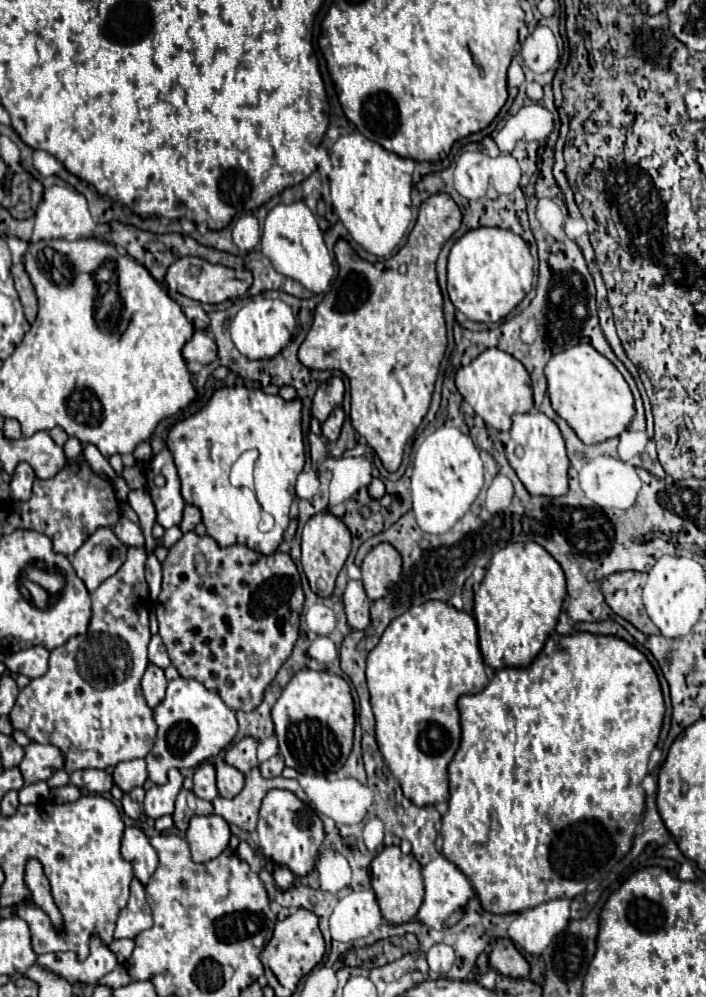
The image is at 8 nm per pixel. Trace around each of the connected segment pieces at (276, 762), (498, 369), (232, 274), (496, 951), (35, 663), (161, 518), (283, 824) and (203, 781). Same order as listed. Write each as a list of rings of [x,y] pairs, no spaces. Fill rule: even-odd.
[[[277,755],[277,757],[271,757],[271,759],[263,761],[263,763],[259,765],[259,771],[261,771],[261,775],[263,775],[265,779],[271,779],[271,777],[279,777],[281,771],[283,771],[283,767],[285,767],[283,757]]]
[[[485,349],[477,359],[473,359],[467,367],[461,367],[455,377],[457,389],[463,399],[475,409],[475,413],[485,421],[485,425],[497,431],[511,429],[511,415],[527,413],[533,409],[533,391],[531,379],[521,361],[501,349]]]
[[[181,257],[175,261],[165,275],[169,289],[201,303],[221,303],[231,297],[243,297],[253,283],[253,275],[247,269],[231,269],[225,265],[213,265],[201,257]]]
[[[497,939],[489,955],[489,963],[495,971],[511,979],[525,979],[529,975],[529,963],[509,939]]]
[[[31,647],[5,657],[5,665],[11,673],[21,673],[29,679],[37,679],[47,671],[49,651],[45,647]]]
[[[163,447],[157,455],[153,455],[143,471],[149,495],[157,509],[157,523],[165,529],[179,525],[185,501],[179,491],[181,483],[169,449]]]
[[[271,789],[263,797],[259,809],[257,835],[263,855],[275,865],[287,865],[297,877],[305,877],[313,871],[319,855],[319,847],[325,839],[323,823],[317,817],[317,813],[287,789]]]
[[[201,763],[195,769],[193,793],[201,799],[207,799],[207,801],[213,801],[219,795],[217,785],[215,785],[215,767],[211,763]]]

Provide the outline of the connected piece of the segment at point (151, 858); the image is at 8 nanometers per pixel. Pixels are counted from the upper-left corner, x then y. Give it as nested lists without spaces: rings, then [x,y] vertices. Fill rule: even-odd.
[[[129,827],[125,829],[123,841],[121,841],[121,855],[125,861],[129,861],[133,865],[133,875],[147,885],[149,877],[153,875],[153,871],[157,869],[157,851],[151,847],[149,839],[145,837],[145,833],[137,827]]]

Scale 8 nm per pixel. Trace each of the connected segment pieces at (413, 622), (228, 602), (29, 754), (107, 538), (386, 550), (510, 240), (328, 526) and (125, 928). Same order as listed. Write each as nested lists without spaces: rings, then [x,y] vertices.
[[[427,601],[399,615],[385,629],[377,647],[367,657],[367,685],[375,713],[375,737],[389,771],[400,784],[404,796],[417,807],[449,801],[447,765],[459,749],[461,725],[457,699],[465,693],[479,693],[489,683],[483,655],[479,651],[477,623],[473,615],[457,611],[443,601]]]
[[[189,531],[169,549],[167,559],[163,561],[163,583],[161,583],[161,593],[157,599],[155,613],[157,613],[157,621],[159,621],[159,635],[169,651],[171,665],[179,671],[179,675],[185,679],[197,679],[203,685],[207,685],[207,689],[217,691],[219,697],[225,701],[225,705],[235,711],[253,711],[263,701],[263,693],[265,693],[267,685],[275,679],[279,667],[287,661],[287,657],[293,651],[293,645],[299,637],[299,617],[303,611],[303,601],[305,601],[305,595],[301,589],[301,577],[299,577],[299,571],[297,571],[293,559],[287,553],[275,551],[273,555],[263,555],[263,553],[257,553],[257,551],[245,547],[245,545],[219,547],[213,537],[209,537],[209,535],[199,537],[197,533]]]
[[[29,743],[25,747],[25,757],[19,765],[19,771],[23,775],[25,785],[31,785],[37,781],[47,781],[55,771],[63,769],[63,765],[65,757],[59,747]]]
[[[101,527],[75,551],[71,565],[89,593],[93,593],[111,573],[117,573],[125,559],[127,545],[123,545],[109,527]]]
[[[379,543],[373,547],[363,565],[363,585],[369,595],[369,599],[381,599],[389,593],[389,589],[399,581],[401,577],[401,555],[399,551],[389,543]]]
[[[471,229],[455,241],[447,265],[447,291],[453,305],[471,321],[499,321],[531,291],[533,257],[527,243],[507,229]]]
[[[321,511],[317,515],[313,515],[303,529],[303,539],[301,539],[301,563],[303,563],[303,571],[309,579],[309,585],[313,589],[315,595],[319,597],[329,597],[333,593],[335,587],[335,579],[341,571],[341,567],[345,565],[345,559],[351,551],[351,533],[345,527],[345,523],[331,515],[329,511]]]
[[[131,881],[131,895],[127,901],[127,907],[119,911],[117,923],[115,923],[115,939],[133,939],[141,931],[149,929],[153,925],[151,909],[145,901],[145,887],[139,881]]]

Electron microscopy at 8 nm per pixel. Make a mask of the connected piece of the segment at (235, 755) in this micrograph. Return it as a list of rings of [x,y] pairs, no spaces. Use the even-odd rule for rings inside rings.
[[[243,737],[239,743],[235,743],[227,751],[225,761],[229,765],[233,765],[235,769],[239,769],[241,773],[247,773],[247,771],[251,771],[253,767],[259,765],[259,761],[257,761],[257,745],[259,745],[259,741],[255,737]]]

